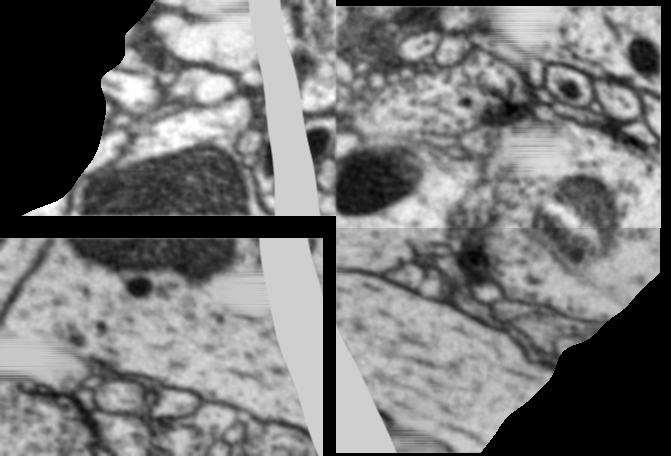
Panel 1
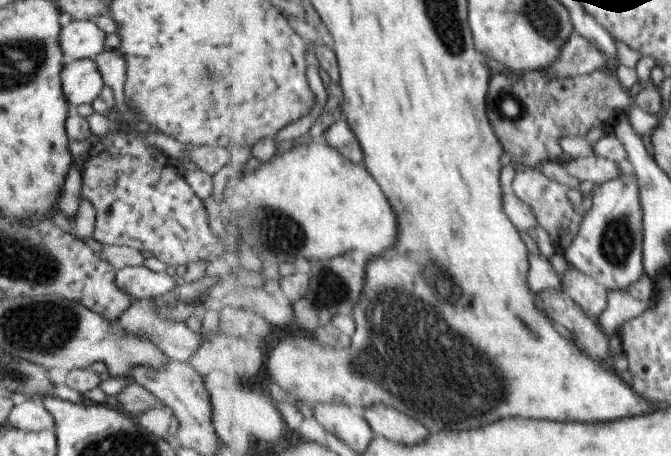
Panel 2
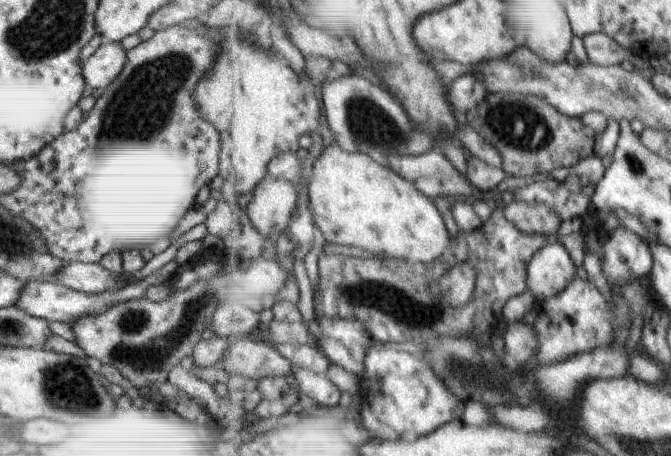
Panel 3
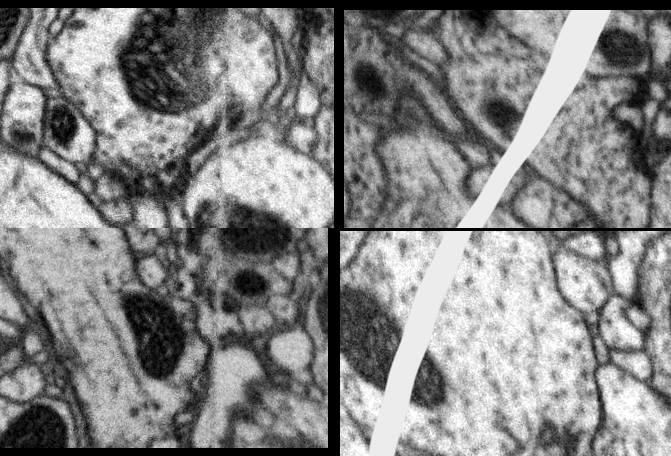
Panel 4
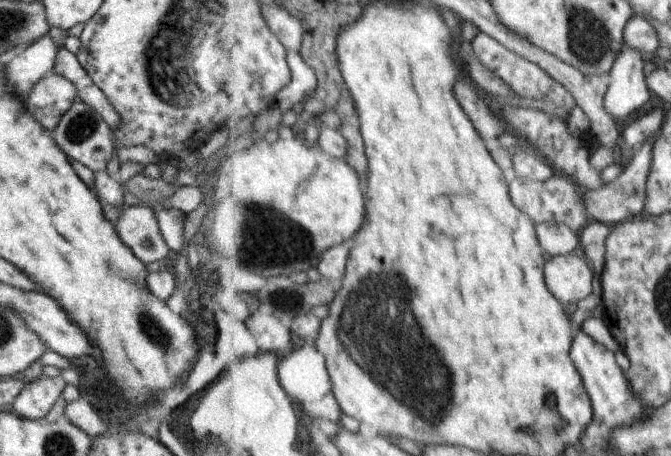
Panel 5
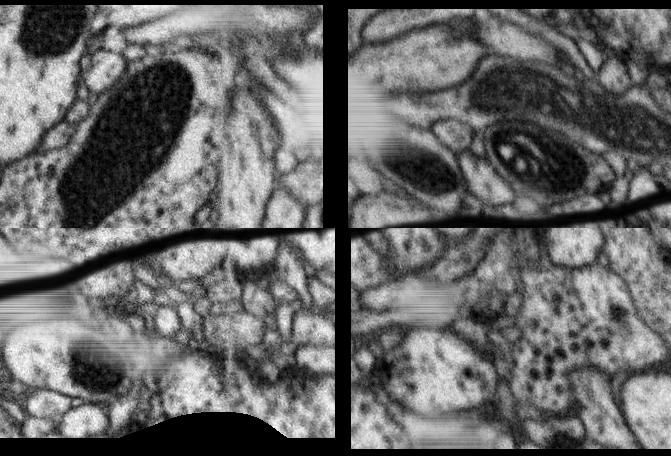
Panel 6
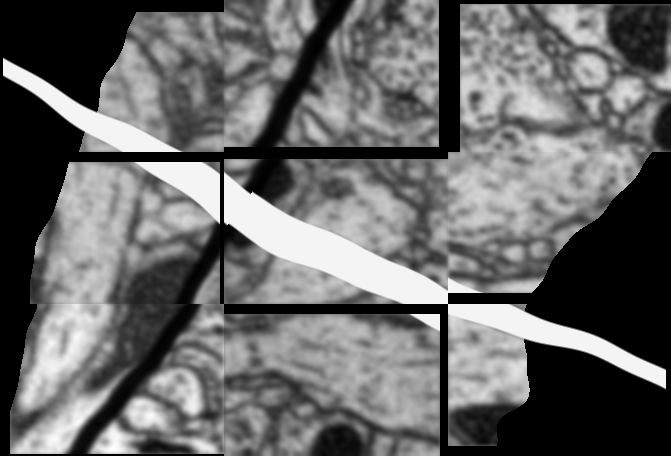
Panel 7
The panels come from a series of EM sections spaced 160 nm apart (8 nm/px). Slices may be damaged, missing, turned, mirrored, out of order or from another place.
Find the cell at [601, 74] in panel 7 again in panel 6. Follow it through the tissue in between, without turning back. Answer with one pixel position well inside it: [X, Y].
[105, 69]

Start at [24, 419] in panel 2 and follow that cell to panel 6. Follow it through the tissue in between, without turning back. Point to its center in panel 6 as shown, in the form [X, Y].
[44, 405]

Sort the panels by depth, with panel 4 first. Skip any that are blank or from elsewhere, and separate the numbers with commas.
4, 5, 1, 2, 7, 3, 6

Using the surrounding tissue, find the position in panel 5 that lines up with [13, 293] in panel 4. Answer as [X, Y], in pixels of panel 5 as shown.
[31, 305]

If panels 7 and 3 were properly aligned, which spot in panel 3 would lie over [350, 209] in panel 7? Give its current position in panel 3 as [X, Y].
[322, 207]

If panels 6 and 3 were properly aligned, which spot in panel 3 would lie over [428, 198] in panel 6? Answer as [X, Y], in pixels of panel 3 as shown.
[411, 167]

